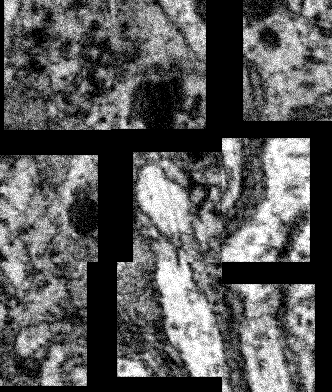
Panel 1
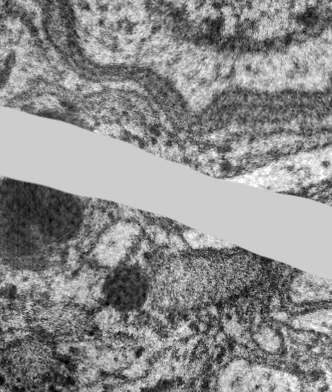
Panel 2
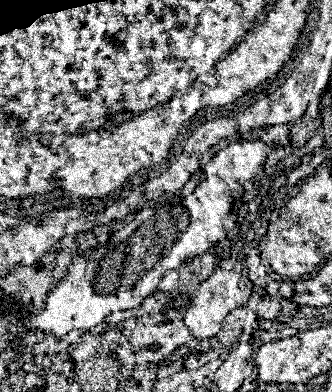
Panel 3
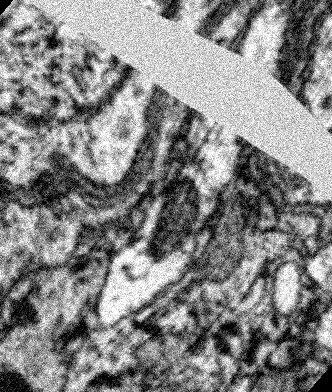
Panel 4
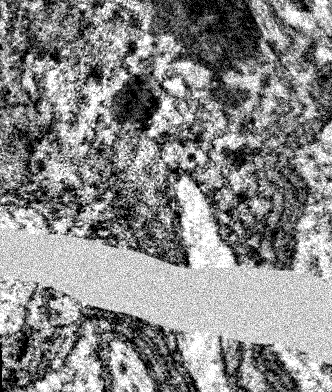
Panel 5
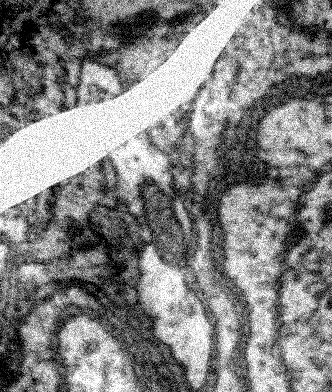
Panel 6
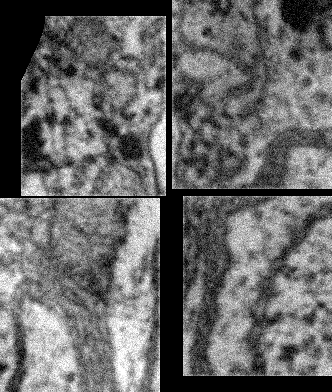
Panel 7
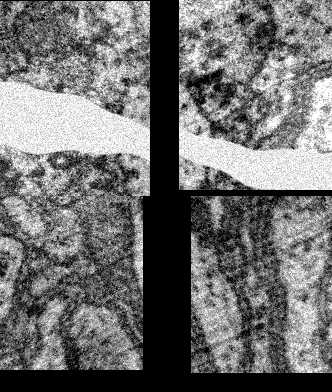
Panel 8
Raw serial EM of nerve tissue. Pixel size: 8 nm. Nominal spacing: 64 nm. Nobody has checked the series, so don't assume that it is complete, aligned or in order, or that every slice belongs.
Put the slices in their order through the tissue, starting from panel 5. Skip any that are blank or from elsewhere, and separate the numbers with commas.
5, 2, 1, 7, 8, 4, 6, 3

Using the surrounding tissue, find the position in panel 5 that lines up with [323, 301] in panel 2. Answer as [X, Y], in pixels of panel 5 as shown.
[105, 366]

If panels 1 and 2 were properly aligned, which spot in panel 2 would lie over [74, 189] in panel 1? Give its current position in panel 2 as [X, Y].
[95, 302]

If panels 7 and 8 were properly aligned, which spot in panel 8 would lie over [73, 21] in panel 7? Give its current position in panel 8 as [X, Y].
[15, 25]

